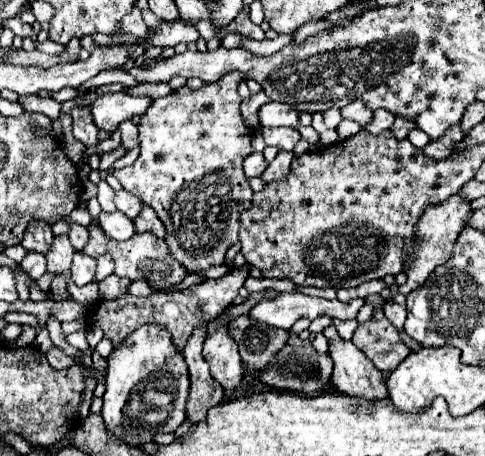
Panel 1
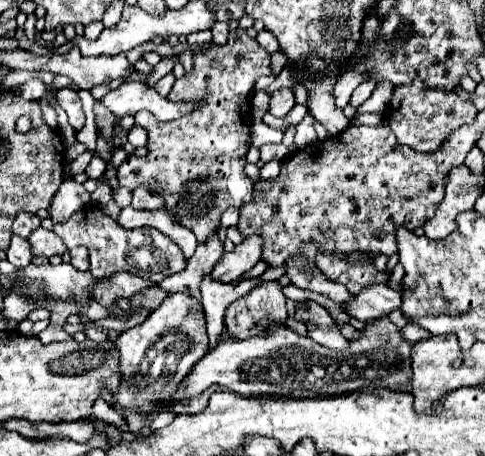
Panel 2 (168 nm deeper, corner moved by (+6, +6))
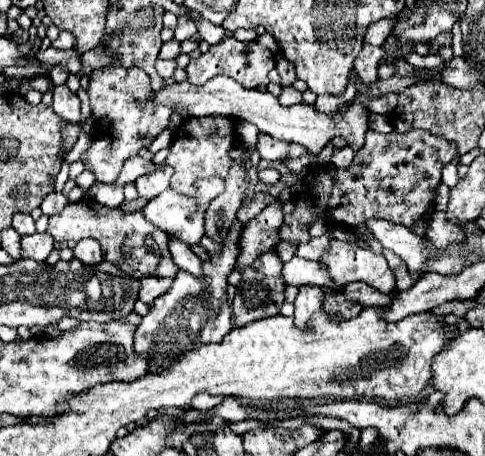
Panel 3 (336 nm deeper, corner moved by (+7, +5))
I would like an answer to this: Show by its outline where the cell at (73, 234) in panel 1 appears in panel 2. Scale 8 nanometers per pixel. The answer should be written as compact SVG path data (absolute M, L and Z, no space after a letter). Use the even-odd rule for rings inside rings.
M68 178L62 182L58 196L54 196L54 202L50 206L50 218L54 224L64 224L72 218L74 212L82 210L90 204L90 194L84 190L82 184Z

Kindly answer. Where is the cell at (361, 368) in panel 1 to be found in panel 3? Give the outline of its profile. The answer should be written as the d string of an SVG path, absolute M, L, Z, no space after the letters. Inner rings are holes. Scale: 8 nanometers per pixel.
M301 285L295 299L295 323L305 329L311 311L321 311L321 305L323 305L323 289L317 285Z

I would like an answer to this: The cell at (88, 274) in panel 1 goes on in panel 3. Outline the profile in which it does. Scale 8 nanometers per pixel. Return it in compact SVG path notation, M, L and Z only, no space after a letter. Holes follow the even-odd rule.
M81 239L73 251L75 257L87 265L97 265L103 261L103 249L97 239Z

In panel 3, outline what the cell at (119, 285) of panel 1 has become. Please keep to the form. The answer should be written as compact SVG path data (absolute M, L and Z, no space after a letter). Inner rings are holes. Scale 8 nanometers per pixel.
M149 277L149 279L141 279L141 291L139 291L139 299L145 303L153 303L159 295L163 295L173 283L173 277L165 277L165 279L157 279L157 277Z

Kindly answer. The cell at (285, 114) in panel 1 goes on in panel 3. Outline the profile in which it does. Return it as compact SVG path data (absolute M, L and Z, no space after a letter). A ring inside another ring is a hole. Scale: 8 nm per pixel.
M283 87L283 93L281 93L281 97L279 97L279 103L283 103L283 105L295 105L295 103L301 103L303 99L301 99L301 93L295 89L295 87Z

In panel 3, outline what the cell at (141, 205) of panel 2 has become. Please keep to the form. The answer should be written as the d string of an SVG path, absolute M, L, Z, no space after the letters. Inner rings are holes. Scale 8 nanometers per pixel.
M163 163L157 165L153 173L143 175L143 177L139 177L139 179L135 181L139 195L141 195L141 197L147 197L147 199L157 197L161 191L169 189L169 179L171 179L171 175L173 175L173 169L171 169L171 167L167 167L167 165L163 165Z

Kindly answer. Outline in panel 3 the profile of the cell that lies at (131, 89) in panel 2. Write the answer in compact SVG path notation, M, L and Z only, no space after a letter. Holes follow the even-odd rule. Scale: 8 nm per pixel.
M213 77L209 79L209 83L205 85L191 85L191 83L175 83L175 85L167 85L163 91L153 95L155 103L167 105L167 107L175 107L177 103L181 103L183 109L187 109L193 117L205 117L205 115L225 115L225 117L233 117L233 119L243 119L253 123L261 133L267 133L275 139L283 139L283 141L291 141L291 143L299 143L303 145L309 153L317 155L323 151L323 147L333 139L333 137L343 137L347 141L349 147L353 147L353 151L359 151L365 143L365 133L371 127L371 119L369 119L369 109L355 101L351 105L347 105L343 111L341 107L335 109L333 113L319 113L315 109L315 105L309 103L297 103L293 107L283 107L275 95L267 93L267 91L257 91L257 89L245 89L241 87L235 79L229 77Z

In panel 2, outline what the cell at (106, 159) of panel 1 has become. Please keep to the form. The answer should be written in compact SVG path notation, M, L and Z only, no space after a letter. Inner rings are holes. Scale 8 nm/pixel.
M94 154L94 156L92 156L92 162L90 162L88 168L86 168L88 178L100 178L100 176L104 174L104 170L106 170L106 162L102 160L102 156Z

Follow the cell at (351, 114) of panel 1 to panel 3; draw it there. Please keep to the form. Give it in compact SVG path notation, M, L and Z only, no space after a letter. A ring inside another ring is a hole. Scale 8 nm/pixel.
M365 43L365 47L361 49L361 53L355 59L355 71L359 73L363 83L377 81L377 63L383 55L385 55L383 47L373 47L373 45Z

